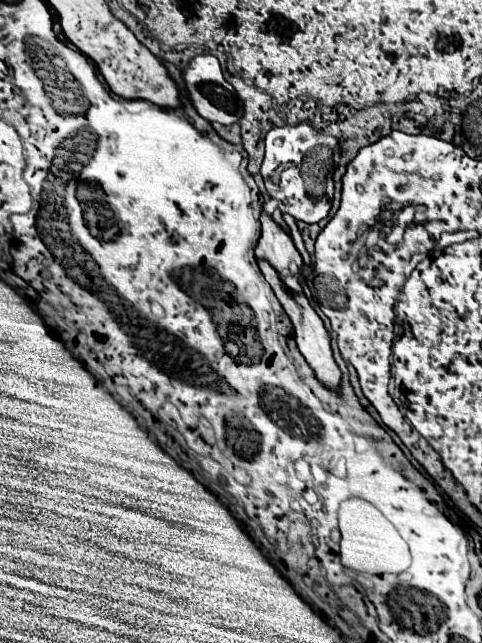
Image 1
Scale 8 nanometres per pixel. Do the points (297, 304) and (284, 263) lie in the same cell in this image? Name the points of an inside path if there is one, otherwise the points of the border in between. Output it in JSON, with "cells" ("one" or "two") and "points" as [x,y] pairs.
{"cells":"two","points":[[257,259],[268,261],[279,274],[281,281],[291,291],[302,293]]}

